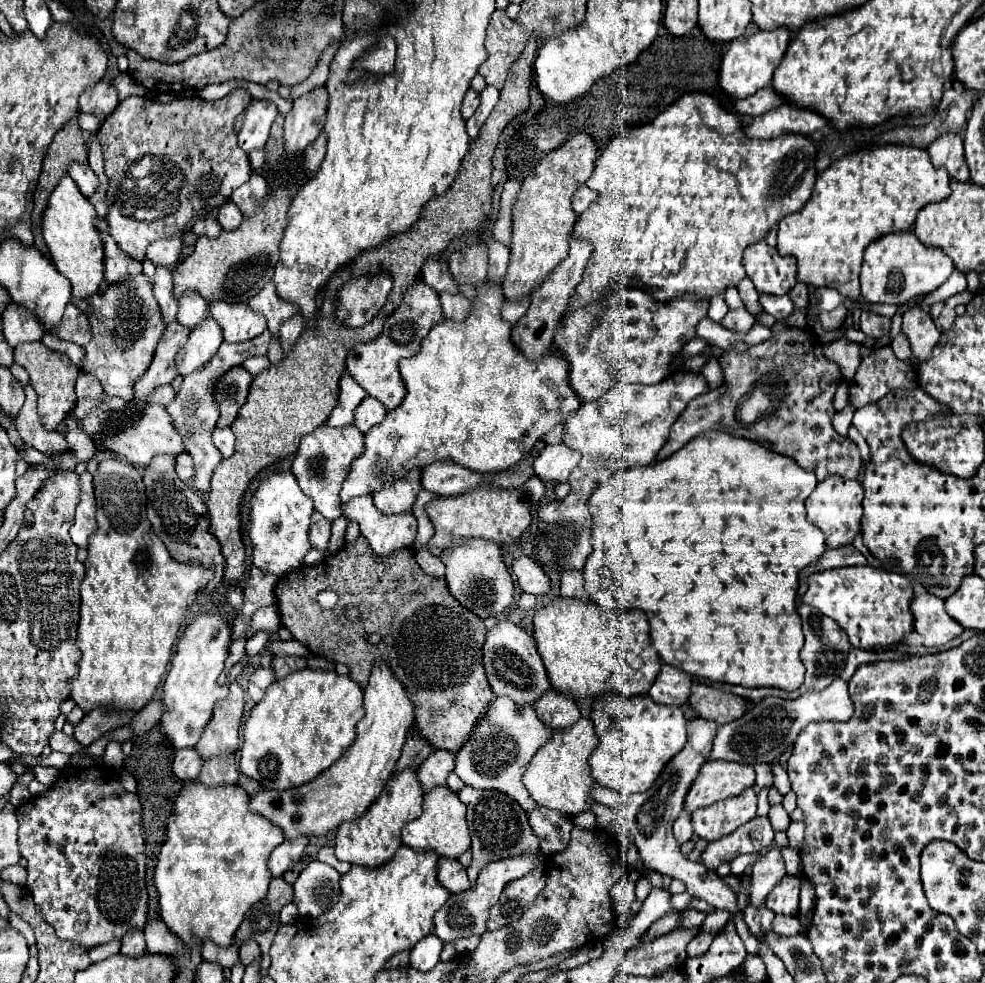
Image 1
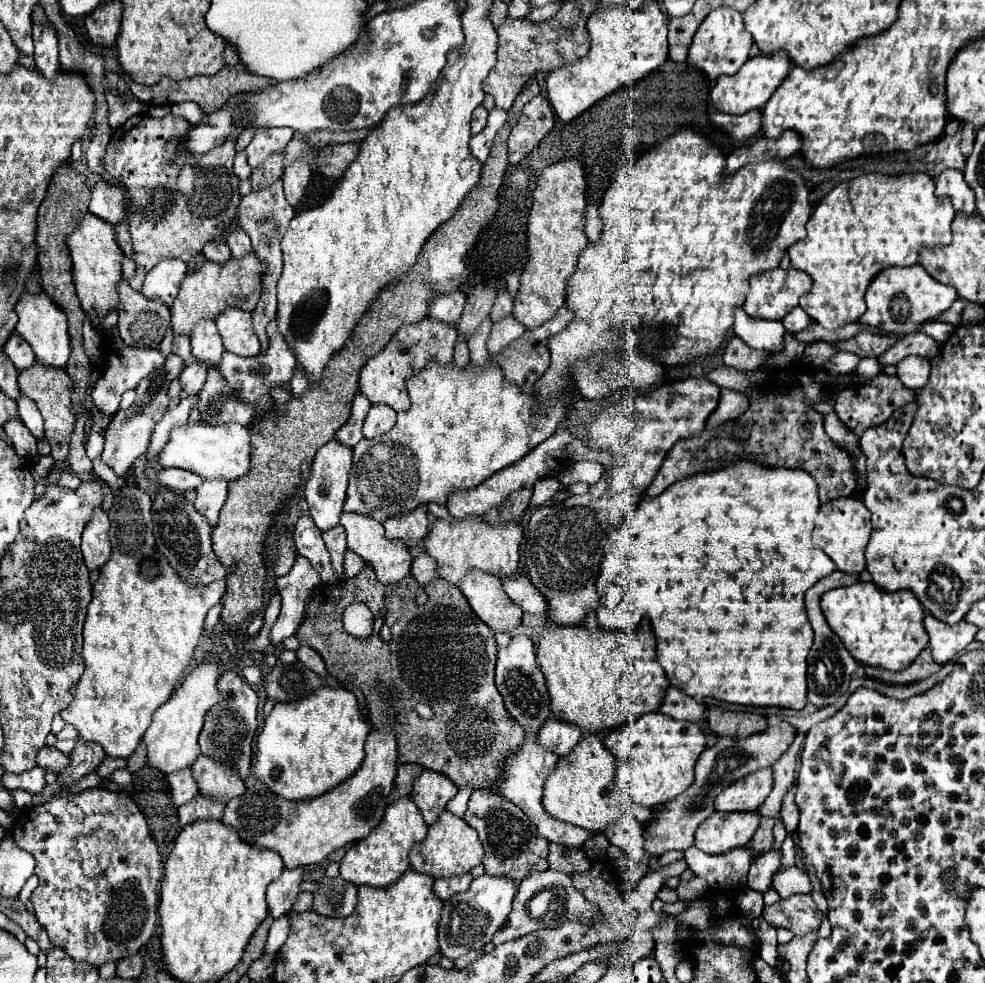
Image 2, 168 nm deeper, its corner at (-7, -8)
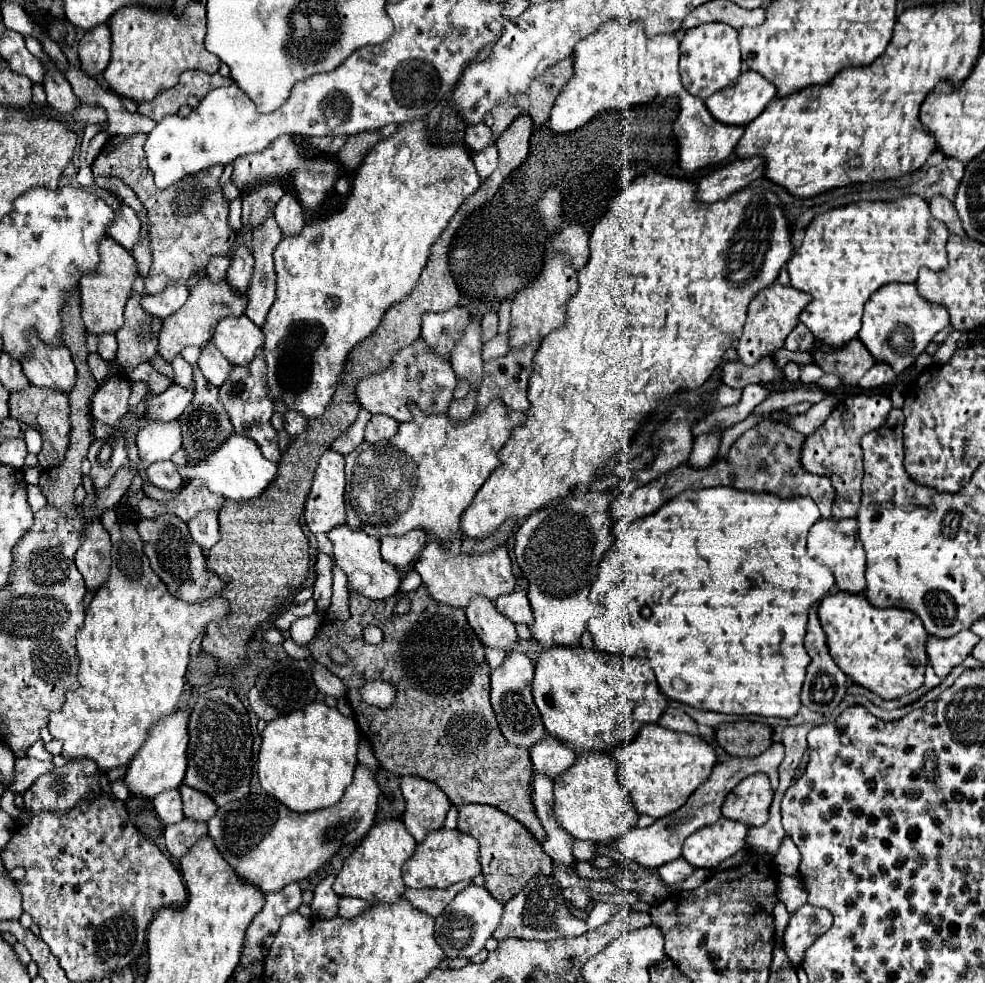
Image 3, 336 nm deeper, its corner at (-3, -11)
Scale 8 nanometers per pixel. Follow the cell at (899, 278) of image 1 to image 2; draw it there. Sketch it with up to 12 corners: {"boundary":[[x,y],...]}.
{"boundary":[[923,266],[887,268],[867,288],[861,324],[909,336],[957,292]]}

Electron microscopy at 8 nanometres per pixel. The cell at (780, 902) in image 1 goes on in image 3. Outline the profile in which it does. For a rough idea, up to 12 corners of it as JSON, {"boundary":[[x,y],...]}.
{"boundary":[[801,905],[783,933],[793,965],[833,923],[827,909]]}

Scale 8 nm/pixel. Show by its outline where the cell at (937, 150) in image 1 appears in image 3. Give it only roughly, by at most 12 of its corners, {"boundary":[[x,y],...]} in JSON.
{"boundary":[[943,195],[929,199],[931,215],[943,221],[949,233],[965,235],[959,213]]}

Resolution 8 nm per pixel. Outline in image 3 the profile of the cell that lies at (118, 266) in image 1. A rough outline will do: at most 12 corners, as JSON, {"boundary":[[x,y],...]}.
{"boundary":[[131,293],[125,325],[115,333],[117,363],[151,361],[163,321]]}

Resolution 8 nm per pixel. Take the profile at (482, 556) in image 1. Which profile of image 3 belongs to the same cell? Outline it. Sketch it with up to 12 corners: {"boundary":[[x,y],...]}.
{"boundary":[[475,595],[465,615],[485,647],[509,651],[515,623],[485,595]]}

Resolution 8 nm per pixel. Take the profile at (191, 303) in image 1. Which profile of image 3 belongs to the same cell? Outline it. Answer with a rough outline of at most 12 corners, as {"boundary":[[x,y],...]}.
{"boundary":[[211,341],[197,359],[205,379],[217,387],[227,379],[231,363]]}

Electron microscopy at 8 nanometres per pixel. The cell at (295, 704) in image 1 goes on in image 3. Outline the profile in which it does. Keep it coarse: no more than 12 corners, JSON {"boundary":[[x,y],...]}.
{"boundary":[[325,701],[267,723],[261,787],[293,811],[335,805],[359,729]]}

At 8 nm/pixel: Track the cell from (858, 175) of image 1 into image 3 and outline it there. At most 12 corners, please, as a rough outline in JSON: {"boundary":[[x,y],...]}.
{"boundary":[[921,195],[817,215],[787,271],[841,347],[879,287],[947,267]]}

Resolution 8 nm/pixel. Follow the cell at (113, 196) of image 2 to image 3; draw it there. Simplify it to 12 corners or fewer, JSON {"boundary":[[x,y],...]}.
{"boundary":[[129,205],[115,209],[107,227],[125,249],[139,241],[141,223]]}

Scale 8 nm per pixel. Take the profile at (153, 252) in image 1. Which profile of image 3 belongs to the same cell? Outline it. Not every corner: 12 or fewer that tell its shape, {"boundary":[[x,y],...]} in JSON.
{"boundary":[[183,281],[169,283],[157,295],[143,295],[141,305],[165,319],[189,295]]}

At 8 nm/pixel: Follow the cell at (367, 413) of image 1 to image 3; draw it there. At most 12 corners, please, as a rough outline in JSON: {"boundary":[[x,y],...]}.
{"boundary":[[373,415],[365,441],[377,443],[395,435],[399,423],[387,415]]}

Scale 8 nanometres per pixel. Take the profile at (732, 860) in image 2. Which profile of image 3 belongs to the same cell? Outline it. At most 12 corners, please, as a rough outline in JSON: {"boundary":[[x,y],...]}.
{"boundary":[[683,857],[657,867],[669,885],[683,883],[695,867]]}

